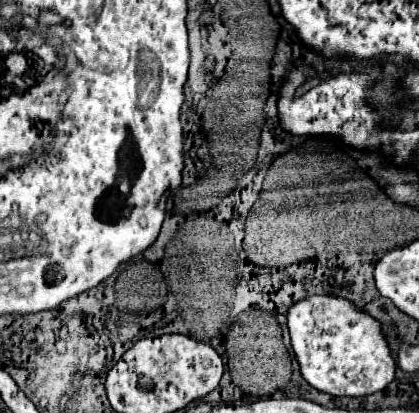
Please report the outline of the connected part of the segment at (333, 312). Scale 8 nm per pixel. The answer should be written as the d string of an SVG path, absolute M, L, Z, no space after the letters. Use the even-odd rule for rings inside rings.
M311 295L289 311L291 345L301 365L303 379L329 395L363 397L385 389L395 375L395 359L379 323L357 311L349 301L329 295Z

